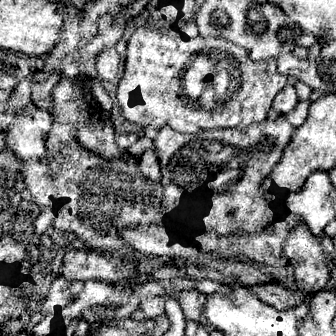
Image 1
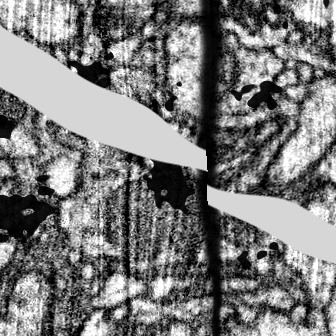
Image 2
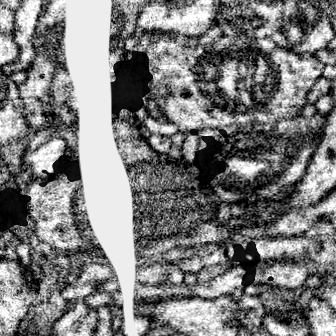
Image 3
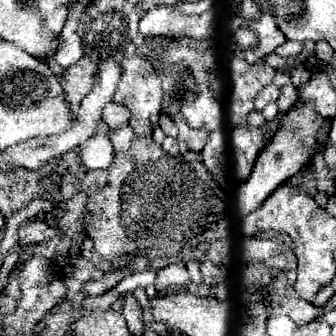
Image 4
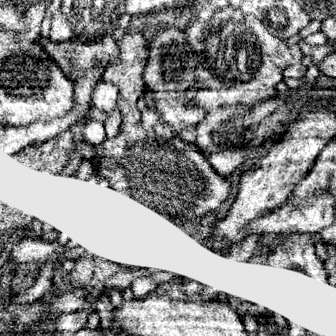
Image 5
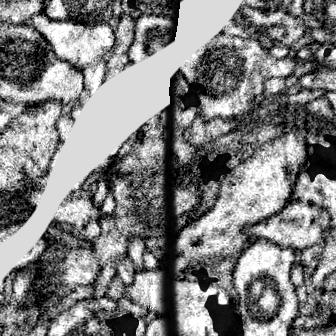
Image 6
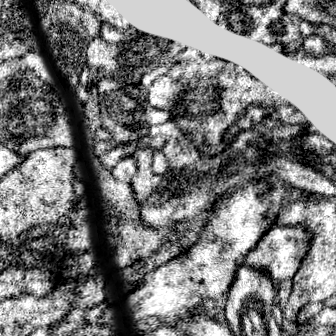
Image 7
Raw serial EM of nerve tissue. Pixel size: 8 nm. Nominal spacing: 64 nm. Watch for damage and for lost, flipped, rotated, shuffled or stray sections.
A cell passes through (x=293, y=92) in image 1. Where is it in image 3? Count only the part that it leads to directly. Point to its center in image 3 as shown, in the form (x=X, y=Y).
(x=323, y=87)

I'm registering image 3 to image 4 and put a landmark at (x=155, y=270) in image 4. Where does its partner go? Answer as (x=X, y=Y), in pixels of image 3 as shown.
(x=141, y=268)

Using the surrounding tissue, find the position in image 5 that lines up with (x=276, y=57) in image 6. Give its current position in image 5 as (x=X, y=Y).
(x=285, y=44)

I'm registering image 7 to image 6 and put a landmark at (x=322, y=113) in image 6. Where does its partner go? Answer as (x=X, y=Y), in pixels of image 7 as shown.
(x=309, y=148)

